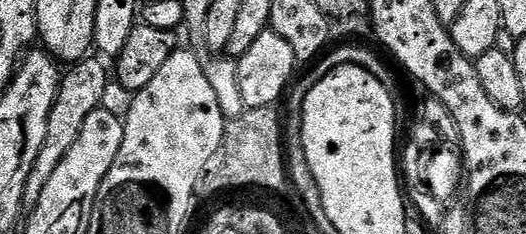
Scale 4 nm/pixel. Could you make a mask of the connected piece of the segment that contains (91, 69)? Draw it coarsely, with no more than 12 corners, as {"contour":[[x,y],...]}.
{"contour":[[76,61],[62,74],[41,155],[25,183],[34,206],[57,163],[101,106],[109,69]]}

